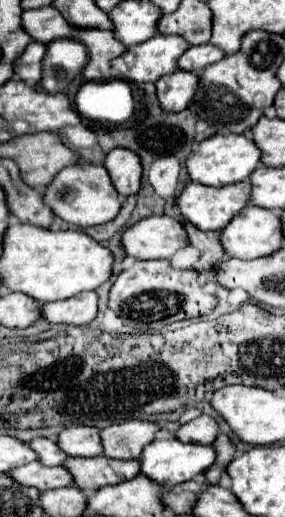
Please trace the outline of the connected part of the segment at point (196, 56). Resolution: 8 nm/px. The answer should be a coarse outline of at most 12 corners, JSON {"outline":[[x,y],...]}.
{"outline":[[211,44],[189,46],[177,66],[199,74],[223,58]]}

